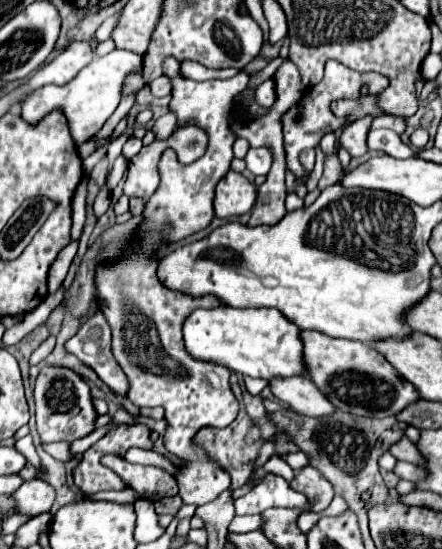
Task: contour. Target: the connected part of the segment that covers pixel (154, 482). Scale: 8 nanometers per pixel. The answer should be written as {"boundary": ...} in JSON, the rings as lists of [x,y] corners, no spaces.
{"boundary":[[[115,454],[103,456],[101,464],[107,466],[109,470],[117,472],[125,480],[125,484],[129,484],[129,488],[133,488],[141,494],[141,498],[161,500],[165,496],[177,494],[177,482],[163,468],[129,464],[125,458],[119,458]]]}

